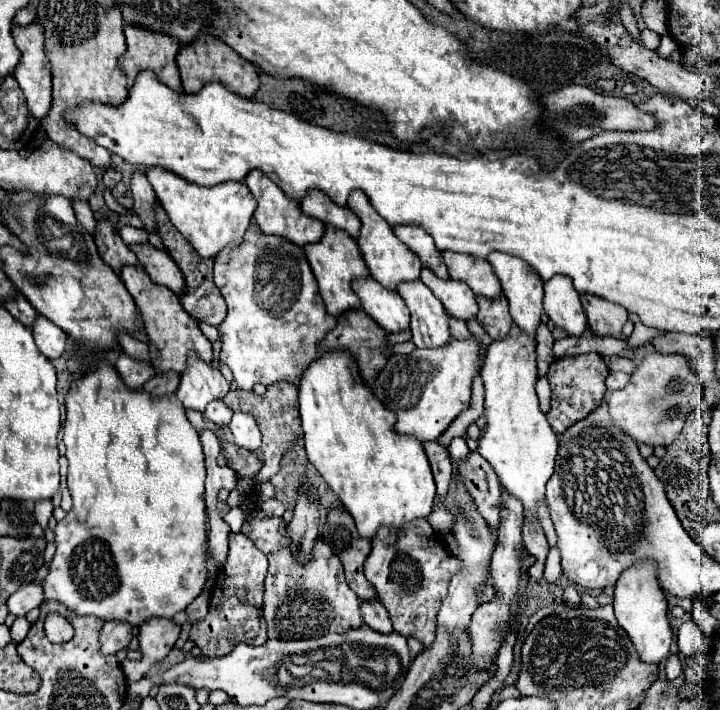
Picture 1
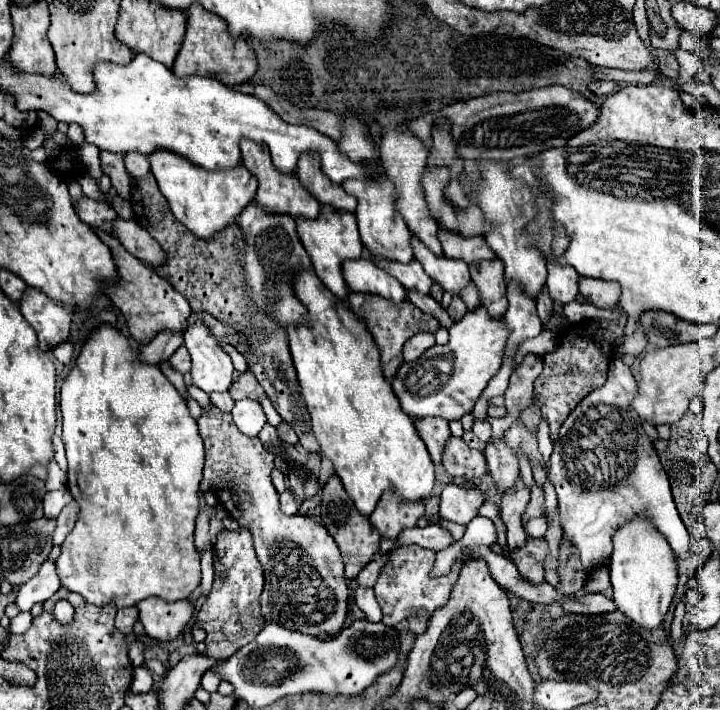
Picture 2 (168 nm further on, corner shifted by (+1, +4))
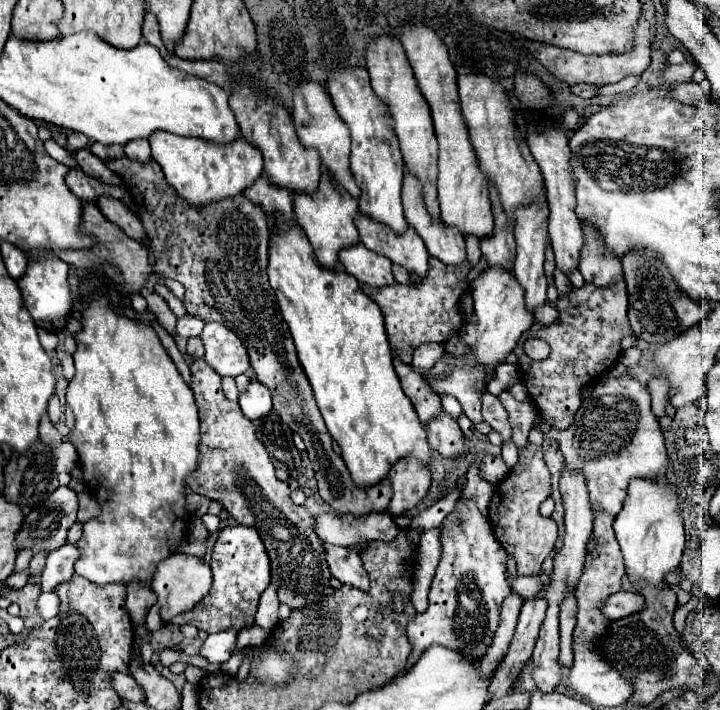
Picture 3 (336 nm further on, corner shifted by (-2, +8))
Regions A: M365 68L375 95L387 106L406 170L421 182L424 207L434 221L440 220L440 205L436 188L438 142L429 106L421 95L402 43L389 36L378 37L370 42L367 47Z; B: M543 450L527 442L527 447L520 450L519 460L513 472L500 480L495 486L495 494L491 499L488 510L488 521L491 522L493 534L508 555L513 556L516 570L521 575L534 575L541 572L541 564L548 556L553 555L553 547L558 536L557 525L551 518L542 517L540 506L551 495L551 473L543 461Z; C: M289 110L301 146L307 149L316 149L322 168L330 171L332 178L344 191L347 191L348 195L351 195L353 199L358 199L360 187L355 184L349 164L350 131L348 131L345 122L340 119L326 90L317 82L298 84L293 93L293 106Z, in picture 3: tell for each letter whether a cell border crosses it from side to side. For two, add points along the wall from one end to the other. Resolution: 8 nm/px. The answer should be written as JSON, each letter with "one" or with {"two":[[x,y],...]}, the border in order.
{"A":"one","B":"one","C":"one"}

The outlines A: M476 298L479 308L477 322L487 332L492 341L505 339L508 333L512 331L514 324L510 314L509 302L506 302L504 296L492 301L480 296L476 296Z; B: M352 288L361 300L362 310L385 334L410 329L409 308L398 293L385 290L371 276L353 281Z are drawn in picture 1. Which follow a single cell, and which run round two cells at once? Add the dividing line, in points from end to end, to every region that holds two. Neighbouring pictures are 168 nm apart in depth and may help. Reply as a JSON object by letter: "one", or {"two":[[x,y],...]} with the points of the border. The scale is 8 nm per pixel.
{"A":"one","B":"one"}

